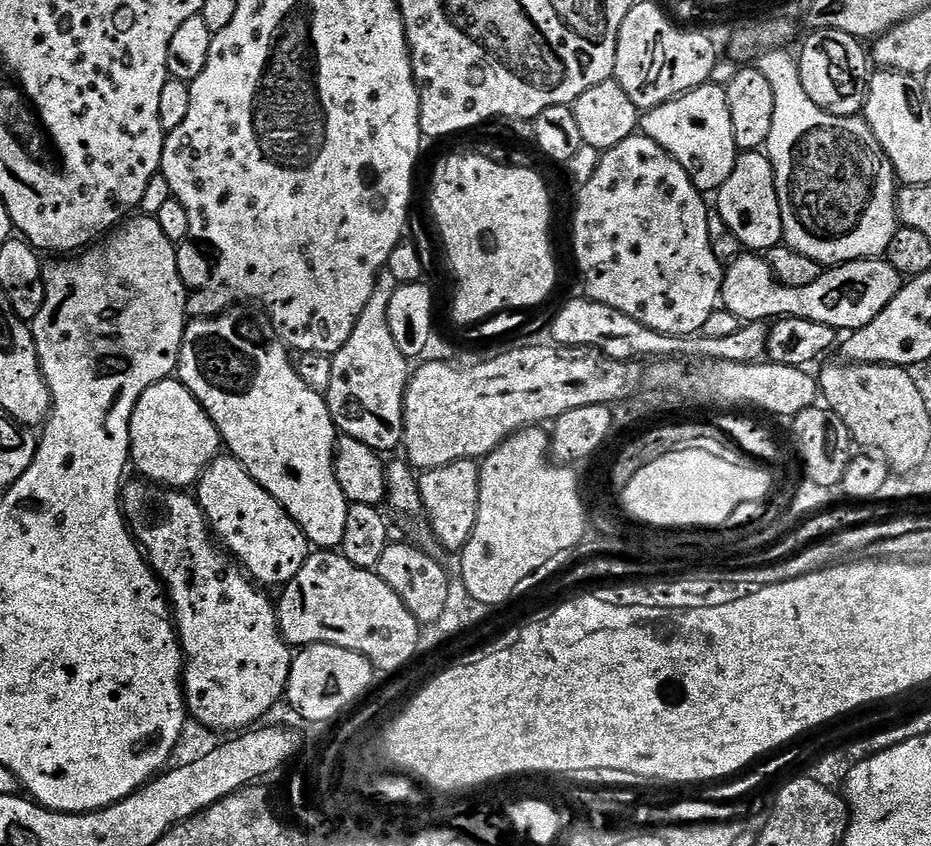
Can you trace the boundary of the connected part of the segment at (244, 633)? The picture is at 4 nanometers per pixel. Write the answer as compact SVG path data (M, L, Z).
M143 478L129 479L123 485L120 494L120 507L124 510L124 518L128 522L132 535L136 537L136 543L140 545L147 562L152 571L156 573L164 586L168 597L169 605L172 609L172 618L176 626L176 634L180 637L180 649L184 651L186 657L184 661L184 703L187 707L189 717L193 721L197 720L204 728L213 728L216 732L228 732L224 734L236 734L241 730L251 729L259 725L260 720L280 699L285 699L290 681L293 679L292 661L294 659L293 649L285 642L284 636L280 632L280 624L276 620L276 604L268 601L267 591L261 590L246 575L239 563L217 541L212 535L211 528L208 527L208 520L204 517L204 512L200 509L200 501L195 495L184 490L173 490L164 487L163 484L153 484L150 480Z

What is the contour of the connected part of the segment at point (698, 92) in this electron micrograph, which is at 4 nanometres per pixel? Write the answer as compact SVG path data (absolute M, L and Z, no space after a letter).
M716 82L703 84L662 106L647 109L640 117L639 131L658 142L658 146L690 174L690 182L694 182L699 192L719 192L736 165L738 149L734 142L734 126L730 126L730 106L726 106L724 88Z

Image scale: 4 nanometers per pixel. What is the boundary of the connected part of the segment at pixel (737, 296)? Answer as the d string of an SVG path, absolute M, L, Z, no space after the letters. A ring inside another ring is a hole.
M741 254L724 268L720 304L742 322L772 322L777 318L793 316L810 322L822 322L837 330L851 330L874 322L874 318L878 318L878 314L882 314L882 310L890 306L894 294L898 294L901 283L902 277L898 270L894 270L894 266L890 266L886 258L873 258L851 260L848 264L829 267L821 271L819 278L815 282L810 282L810 286L782 286L773 276L772 267L768 265L763 255Z

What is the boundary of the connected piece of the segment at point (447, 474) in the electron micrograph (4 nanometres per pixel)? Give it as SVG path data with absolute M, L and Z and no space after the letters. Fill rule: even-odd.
M459 460L446 466L429 468L419 473L422 506L428 515L430 526L445 553L459 553L468 545L474 522L478 518L478 494L480 493L480 464L475 460Z

